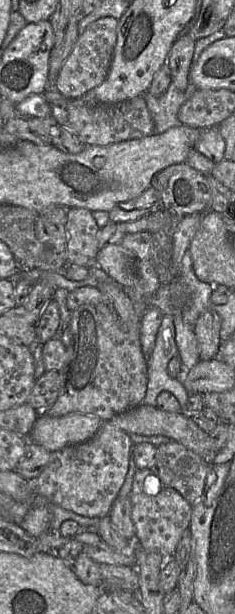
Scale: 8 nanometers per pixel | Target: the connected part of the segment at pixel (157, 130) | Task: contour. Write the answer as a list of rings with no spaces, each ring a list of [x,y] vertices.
[[[189,79],[188,86],[184,91],[179,90],[171,82],[168,89],[160,96],[153,96],[148,91],[142,95],[154,121],[154,134],[161,134],[182,124],[178,119],[178,111],[196,89]]]

